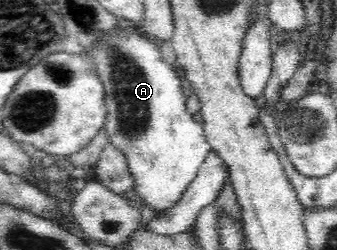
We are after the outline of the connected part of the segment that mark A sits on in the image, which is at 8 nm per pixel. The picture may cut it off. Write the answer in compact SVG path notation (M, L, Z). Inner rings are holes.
M132 30L132 36L124 32L124 37L120 38L106 36L90 54L94 57L94 68L105 90L107 113L104 128L109 134L109 141L125 156L127 170L134 181L132 194L138 196L142 207L154 210L157 216L166 216L166 212L178 204L186 188L196 178L199 166L211 149L203 124L196 122L186 110L182 77L176 75L174 68L164 61L159 45L150 41L144 32Z

